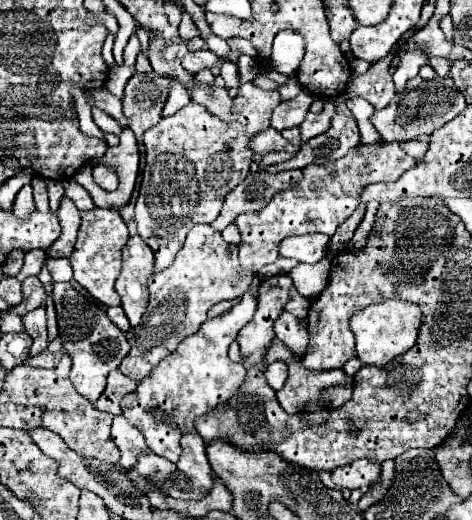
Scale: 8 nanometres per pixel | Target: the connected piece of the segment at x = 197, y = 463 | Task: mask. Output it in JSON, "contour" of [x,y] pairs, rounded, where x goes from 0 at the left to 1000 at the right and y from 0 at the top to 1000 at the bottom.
{"contour":[[[396,833],[396,863],[388,863],[388,875],[375,894],[347,879],[314,871],[294,877],[290,902],[273,906],[269,913],[290,933],[294,944],[307,948],[311,940],[320,940],[320,933],[307,929],[307,917],[316,917],[316,925],[333,940],[341,940],[350,952],[371,956],[371,960],[430,960],[434,952],[443,952],[443,944],[451,937],[451,913],[447,913],[447,898],[443,898],[439,875],[434,875],[434,852],[422,840],[422,833]]]}

